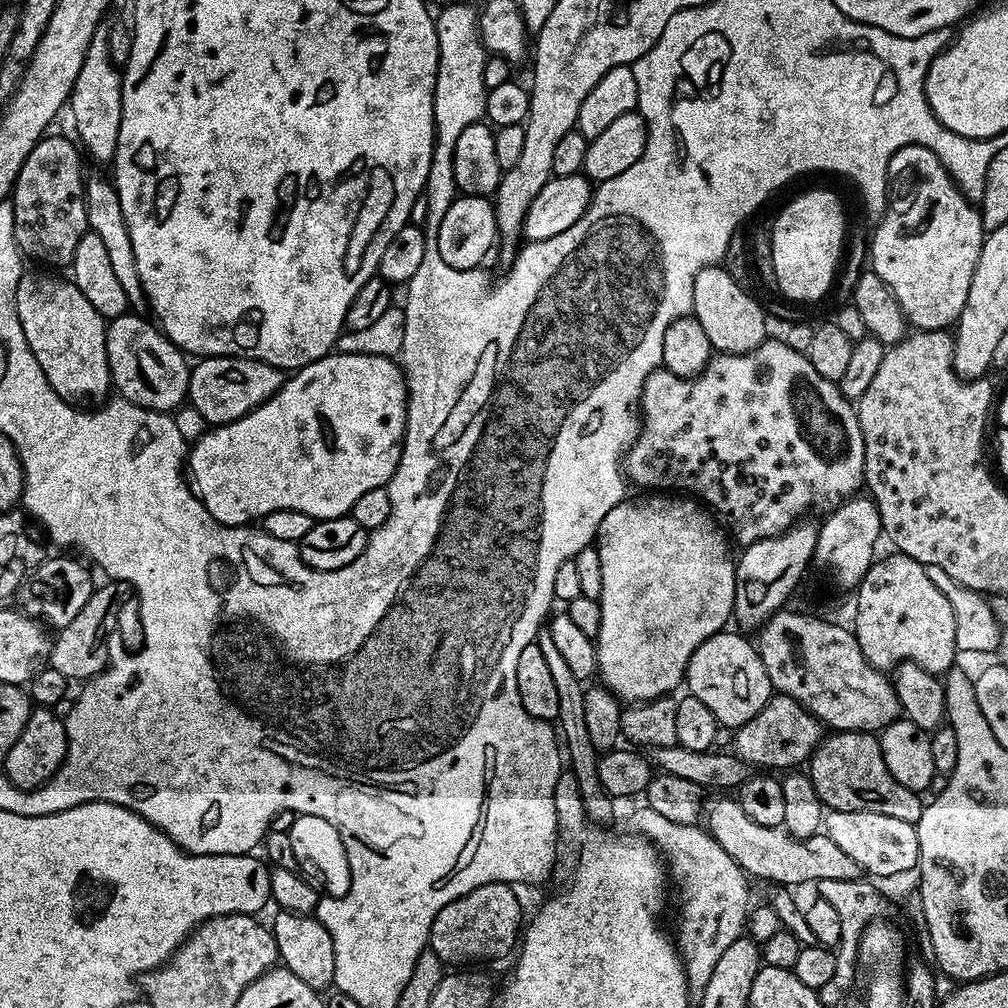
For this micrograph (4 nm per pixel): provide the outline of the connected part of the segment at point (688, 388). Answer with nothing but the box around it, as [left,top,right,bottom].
[622,338,864,546]

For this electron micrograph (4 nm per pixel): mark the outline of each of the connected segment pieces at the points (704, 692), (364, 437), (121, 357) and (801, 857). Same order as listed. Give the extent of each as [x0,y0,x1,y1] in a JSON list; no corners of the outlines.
[[686,630,774,730],[186,351,408,526],[105,314,190,414],[702,794,862,886]]

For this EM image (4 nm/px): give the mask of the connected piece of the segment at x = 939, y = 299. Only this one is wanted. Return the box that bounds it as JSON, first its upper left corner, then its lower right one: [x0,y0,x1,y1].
[870,144,986,329]

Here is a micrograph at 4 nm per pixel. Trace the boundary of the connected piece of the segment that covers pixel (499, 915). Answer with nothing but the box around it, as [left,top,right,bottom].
[428,883,524,966]

